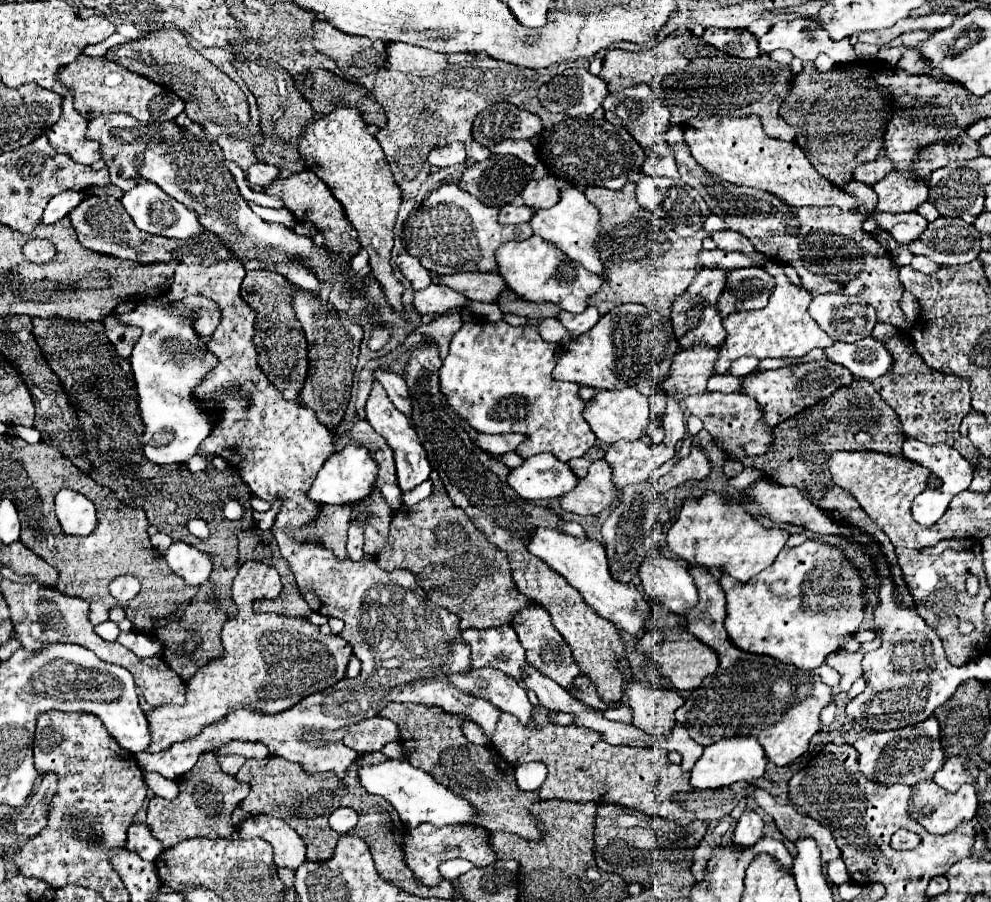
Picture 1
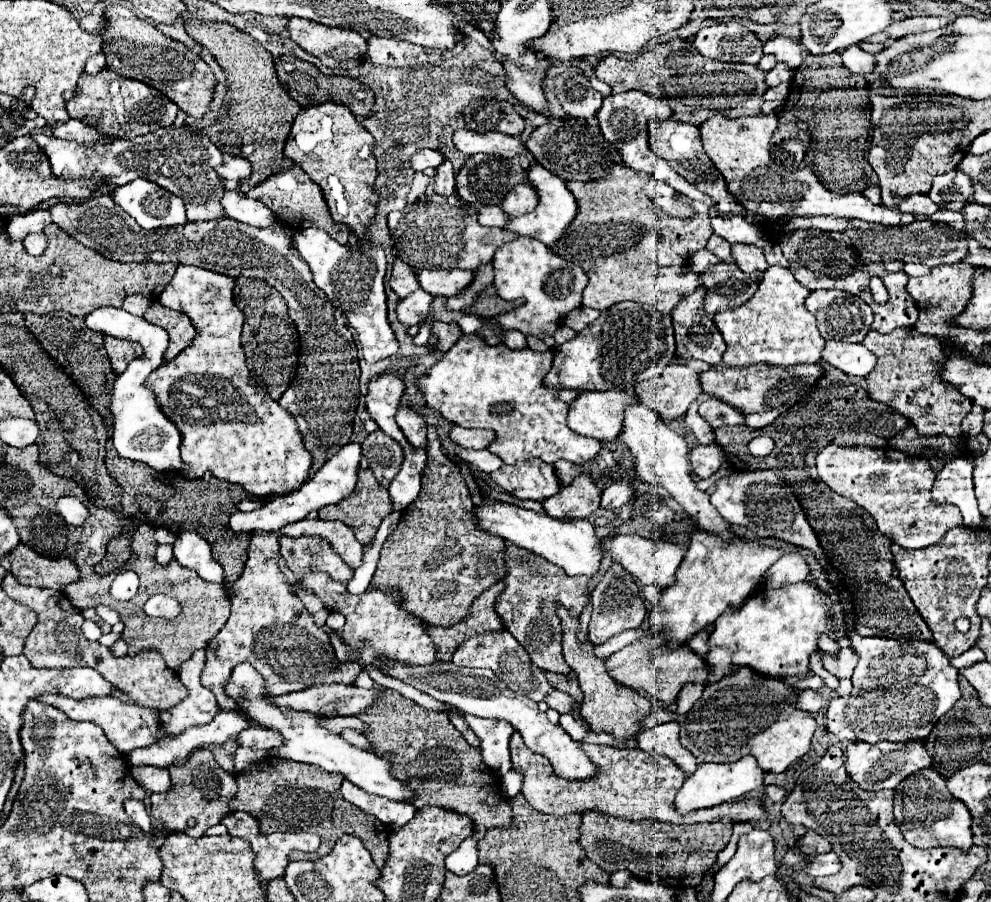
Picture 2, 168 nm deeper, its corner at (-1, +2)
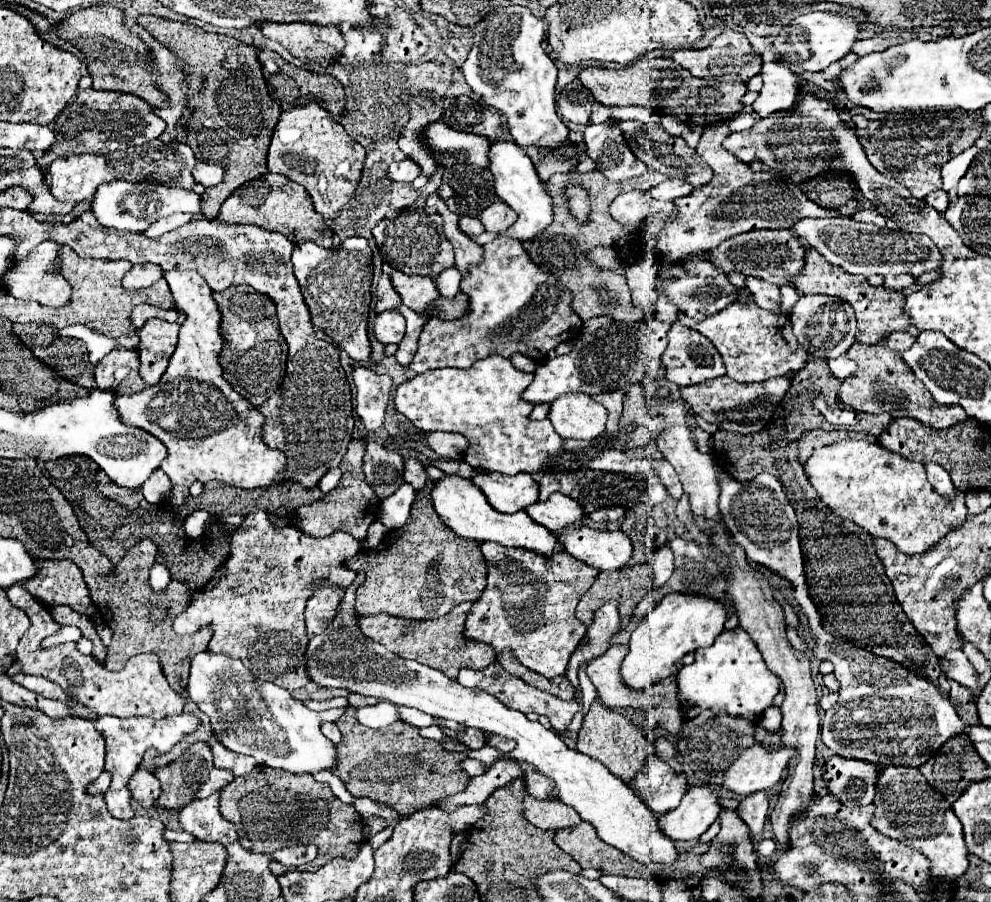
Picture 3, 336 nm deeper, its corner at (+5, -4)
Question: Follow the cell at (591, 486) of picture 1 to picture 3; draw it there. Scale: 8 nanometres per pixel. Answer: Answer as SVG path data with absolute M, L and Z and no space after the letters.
M556 492L546 502L536 502L532 506L528 506L526 514L536 524L548 528L552 534L558 536L564 526L578 522L584 516L584 510L570 496L564 496L564 494Z

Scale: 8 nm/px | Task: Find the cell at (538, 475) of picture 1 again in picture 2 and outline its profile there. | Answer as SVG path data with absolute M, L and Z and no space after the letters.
M536 458L522 460L520 464L514 466L502 466L500 470L492 472L490 478L508 494L522 500L528 498L544 502L562 488L554 466L544 464L542 460Z

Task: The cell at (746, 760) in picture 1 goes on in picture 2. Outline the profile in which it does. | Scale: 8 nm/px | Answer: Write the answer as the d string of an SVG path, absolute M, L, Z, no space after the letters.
M742 756L738 762L730 764L698 764L698 770L682 784L682 788L676 794L676 808L680 814L686 814L690 810L716 806L728 800L736 800L764 784L764 772L758 768L754 756Z

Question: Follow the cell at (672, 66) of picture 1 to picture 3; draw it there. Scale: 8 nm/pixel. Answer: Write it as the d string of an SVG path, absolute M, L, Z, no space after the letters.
M650 58L638 60L620 70L612 68L584 68L578 74L580 82L592 92L594 100L604 106L644 106L660 116L694 116L706 114L706 126L720 122L742 110L742 96L746 94L746 86L742 82L722 84L718 80L700 80L692 78L680 66L674 66L668 58Z

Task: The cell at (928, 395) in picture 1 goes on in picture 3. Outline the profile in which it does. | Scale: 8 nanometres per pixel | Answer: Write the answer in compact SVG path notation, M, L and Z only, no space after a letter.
M894 332L890 334L888 342L880 342L880 344L860 344L854 342L854 346L850 346L850 350L846 352L848 358L852 358L856 362L856 372L842 380L840 386L840 402L856 412L868 412L868 414L890 414L892 418L900 418L900 416L908 416L914 420L920 420L928 426L934 426L936 430L942 428L950 428L962 420L966 420L966 410L962 406L942 406L938 402L934 402L932 394L922 386L922 382L918 382L918 378L914 376L914 372L910 372L910 368L902 362L902 358L896 356L896 352L908 350L914 344L916 338L912 338L908 332Z

